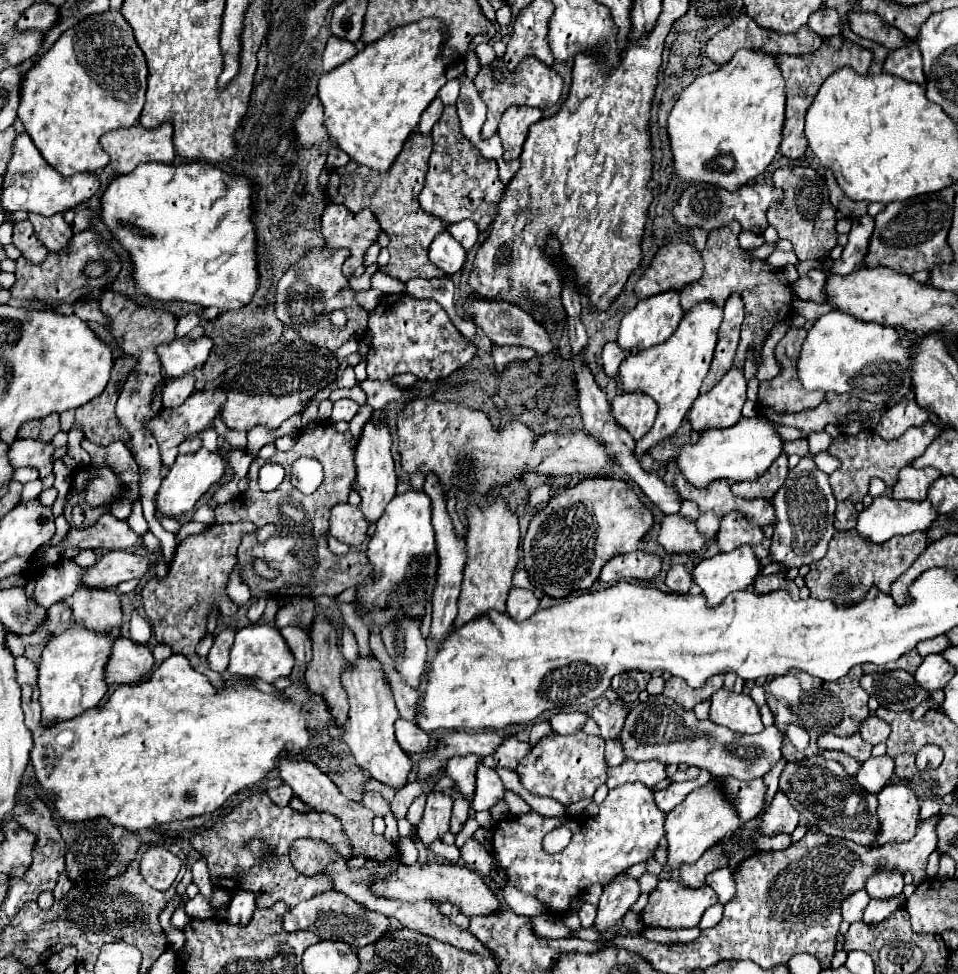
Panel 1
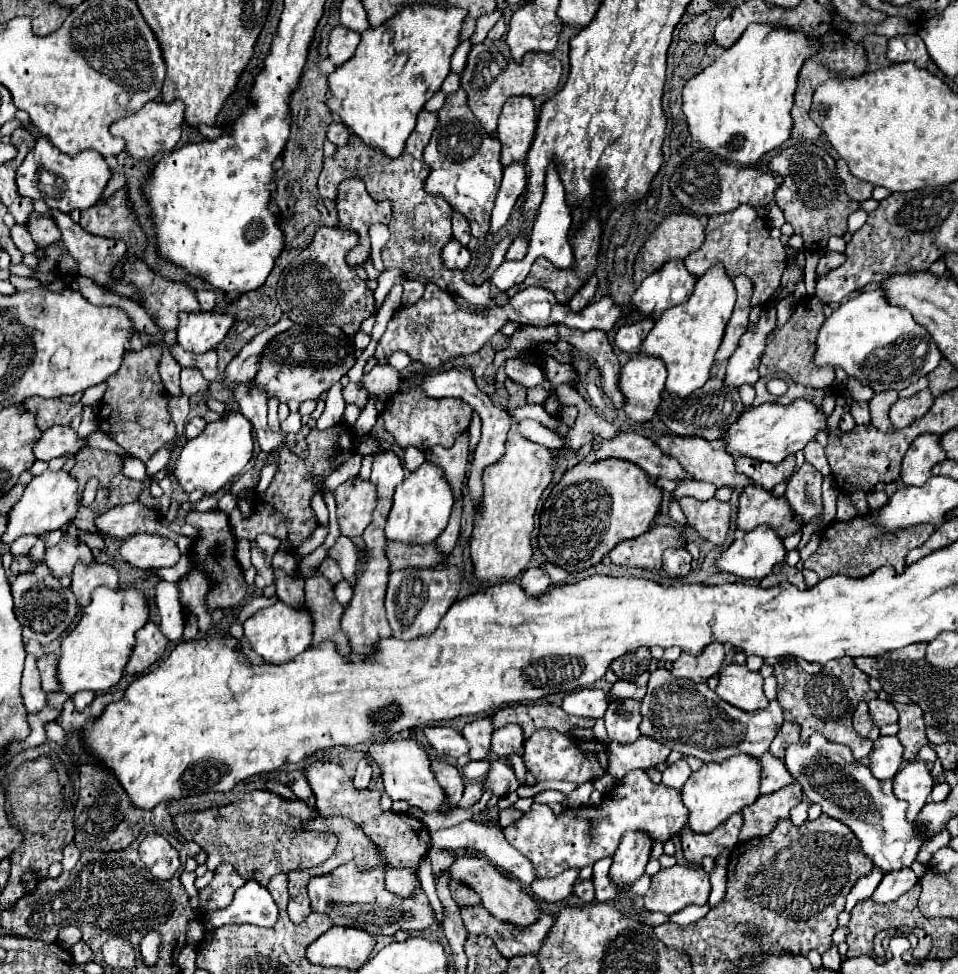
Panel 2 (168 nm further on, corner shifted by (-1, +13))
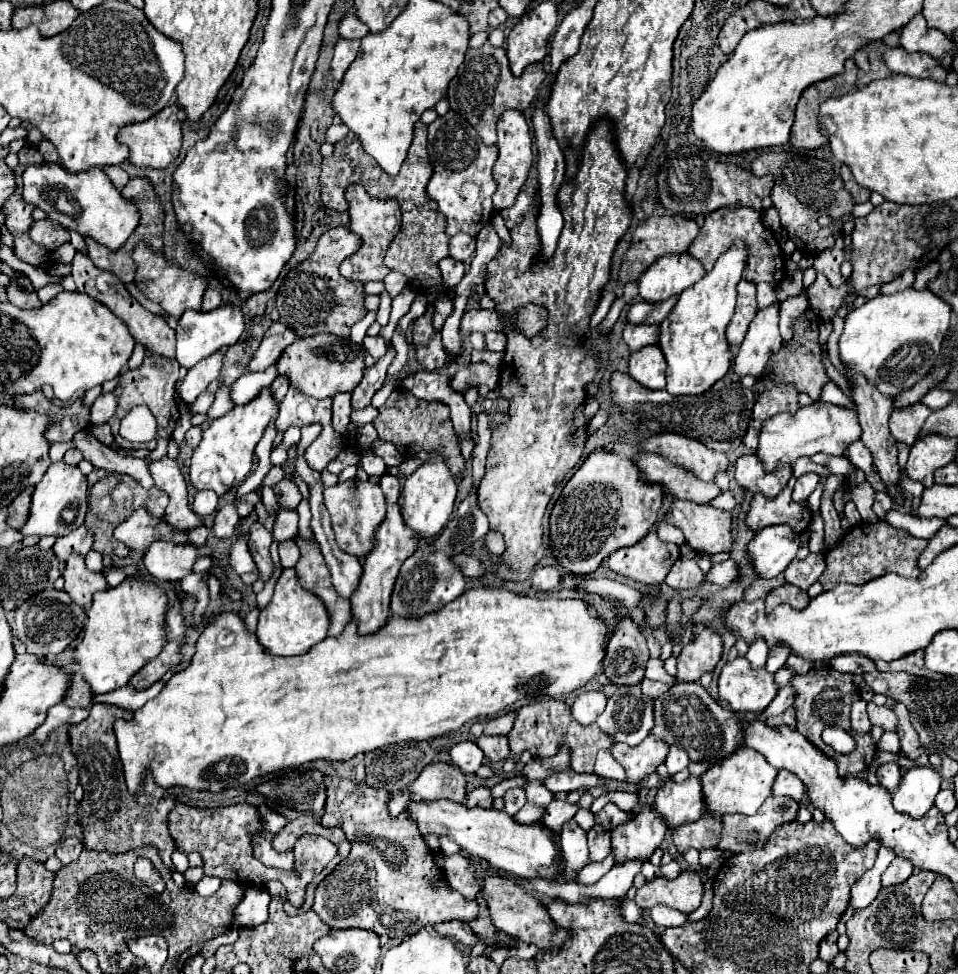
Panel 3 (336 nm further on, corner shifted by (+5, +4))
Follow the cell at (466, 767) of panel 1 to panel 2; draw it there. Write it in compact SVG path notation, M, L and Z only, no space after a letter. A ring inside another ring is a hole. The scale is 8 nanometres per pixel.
M480 718L476 722L470 722L464 726L462 734L468 742L468 756L470 760L484 760L488 750L490 750L490 740L492 740L492 722L490 718Z

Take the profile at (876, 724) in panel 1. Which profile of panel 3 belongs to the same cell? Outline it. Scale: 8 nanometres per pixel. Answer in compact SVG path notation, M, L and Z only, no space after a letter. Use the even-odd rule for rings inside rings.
M868 703L868 717L870 717L872 725L880 725L884 731L894 731L896 723L898 723L894 711L890 707L886 707L886 705L878 707L874 703Z

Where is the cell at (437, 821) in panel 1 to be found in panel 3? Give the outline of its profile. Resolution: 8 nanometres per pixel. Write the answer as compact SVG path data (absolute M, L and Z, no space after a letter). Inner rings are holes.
M430 763L422 769L418 779L410 785L412 801L438 801L452 799L466 801L466 775L450 763Z

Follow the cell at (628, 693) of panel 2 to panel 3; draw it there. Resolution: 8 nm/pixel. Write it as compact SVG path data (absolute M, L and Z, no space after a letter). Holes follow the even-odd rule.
M644 679L644 681L640 683L640 687L642 687L644 695L648 695L648 697L658 697L658 695L666 693L672 685L662 683L662 681L650 681L650 679Z

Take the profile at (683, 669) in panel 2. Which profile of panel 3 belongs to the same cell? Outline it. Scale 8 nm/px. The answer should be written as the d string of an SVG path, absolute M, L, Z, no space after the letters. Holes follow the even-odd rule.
M694 623L694 643L688 643L678 657L678 681L698 681L702 673L712 671L722 657L720 635L702 625Z

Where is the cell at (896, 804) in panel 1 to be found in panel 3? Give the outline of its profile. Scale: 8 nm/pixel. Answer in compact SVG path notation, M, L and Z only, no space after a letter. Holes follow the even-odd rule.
M912 767L902 777L898 789L892 793L894 809L910 815L912 819L922 817L934 807L934 799L940 791L942 777L932 767Z

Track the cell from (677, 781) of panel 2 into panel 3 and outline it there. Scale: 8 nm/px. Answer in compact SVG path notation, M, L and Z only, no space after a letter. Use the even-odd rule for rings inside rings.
M670 747L670 753L666 757L666 767L668 767L670 775L676 775L682 769L686 769L688 763L690 763L690 759L688 759L686 751L682 751L682 747Z

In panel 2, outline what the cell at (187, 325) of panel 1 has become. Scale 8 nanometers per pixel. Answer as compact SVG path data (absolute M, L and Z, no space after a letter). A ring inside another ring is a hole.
M212 290L196 292L196 298L198 298L198 304L200 304L200 312L210 312L216 304L216 294Z

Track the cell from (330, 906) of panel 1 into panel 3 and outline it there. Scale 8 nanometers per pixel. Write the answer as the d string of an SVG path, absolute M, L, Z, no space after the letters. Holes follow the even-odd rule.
M334 777L334 781L328 785L328 801L326 811L320 819L322 825L338 825L352 851L350 855L328 875L316 889L316 913L318 917L332 929L368 929L378 933L380 937L406 937L412 933L418 933L422 927L440 923L440 921L472 921L478 917L478 901L466 899L464 895L458 895L458 891L450 891L450 885L446 883L446 875L438 869L434 855L426 841L422 839L418 827L410 823L410 815L402 811L398 817L392 817L388 811L390 795L384 789L372 789L366 783L354 783L350 779Z

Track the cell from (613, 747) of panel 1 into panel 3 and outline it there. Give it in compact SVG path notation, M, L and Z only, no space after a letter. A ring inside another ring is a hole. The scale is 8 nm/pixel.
M640 685L618 687L596 723L614 741L638 745L654 727L654 699L646 697Z

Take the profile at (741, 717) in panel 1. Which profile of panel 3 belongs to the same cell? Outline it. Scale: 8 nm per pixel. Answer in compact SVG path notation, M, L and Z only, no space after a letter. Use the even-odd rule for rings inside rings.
M736 657L724 665L718 687L720 699L726 701L732 711L750 715L764 711L778 693L774 675L768 673L766 667L752 669L746 657Z

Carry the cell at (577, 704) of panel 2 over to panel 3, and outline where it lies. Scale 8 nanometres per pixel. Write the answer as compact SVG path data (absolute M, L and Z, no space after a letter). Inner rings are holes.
M586 691L586 693L580 693L578 699L574 701L572 717L578 723L588 725L596 721L596 717L604 711L604 707L606 707L606 695L602 691Z

